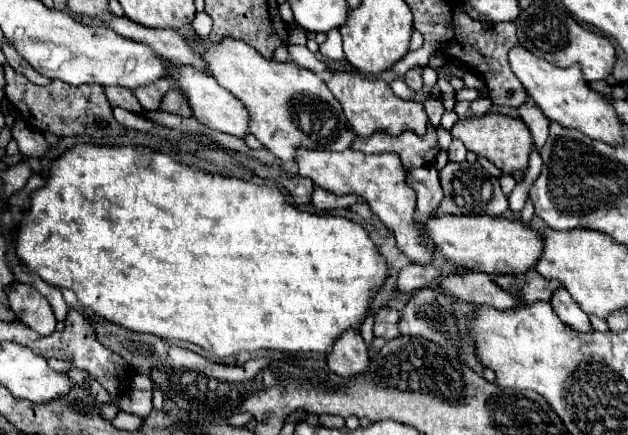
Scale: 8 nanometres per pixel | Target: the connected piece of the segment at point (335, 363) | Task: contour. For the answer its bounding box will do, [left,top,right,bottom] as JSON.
[328,330,370,378]

